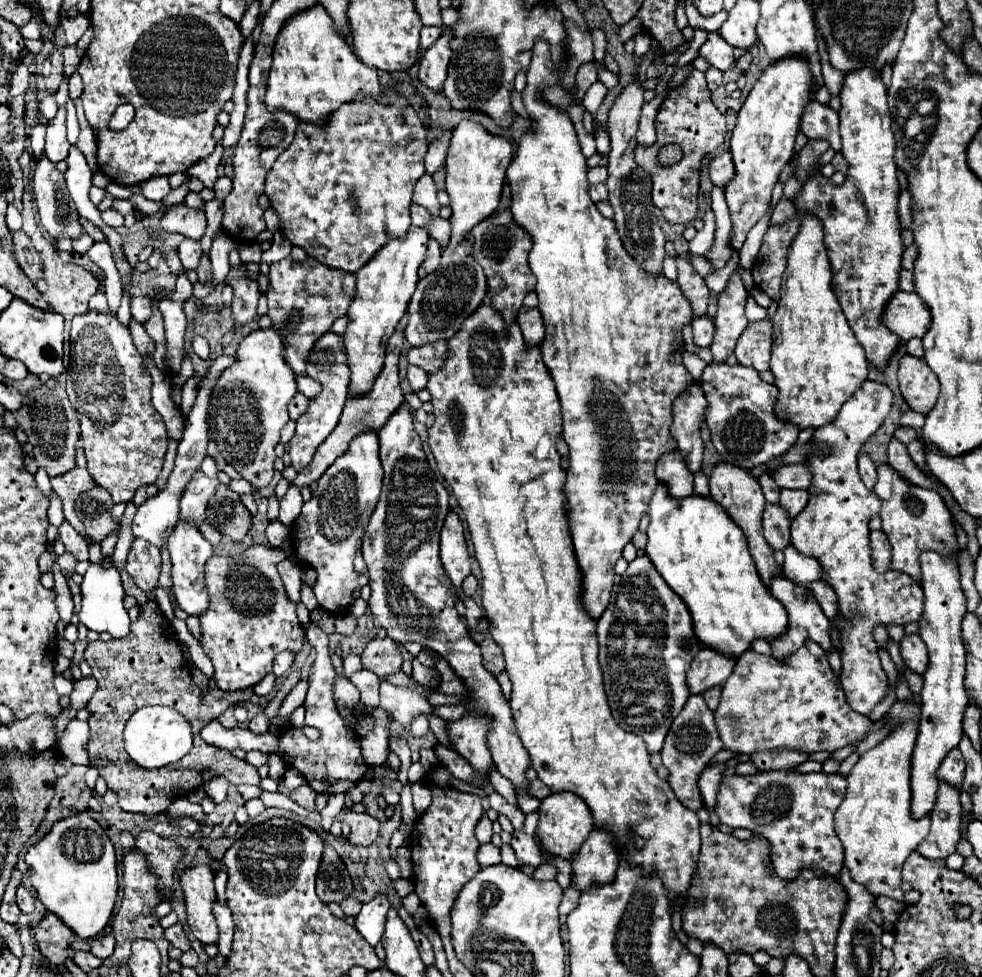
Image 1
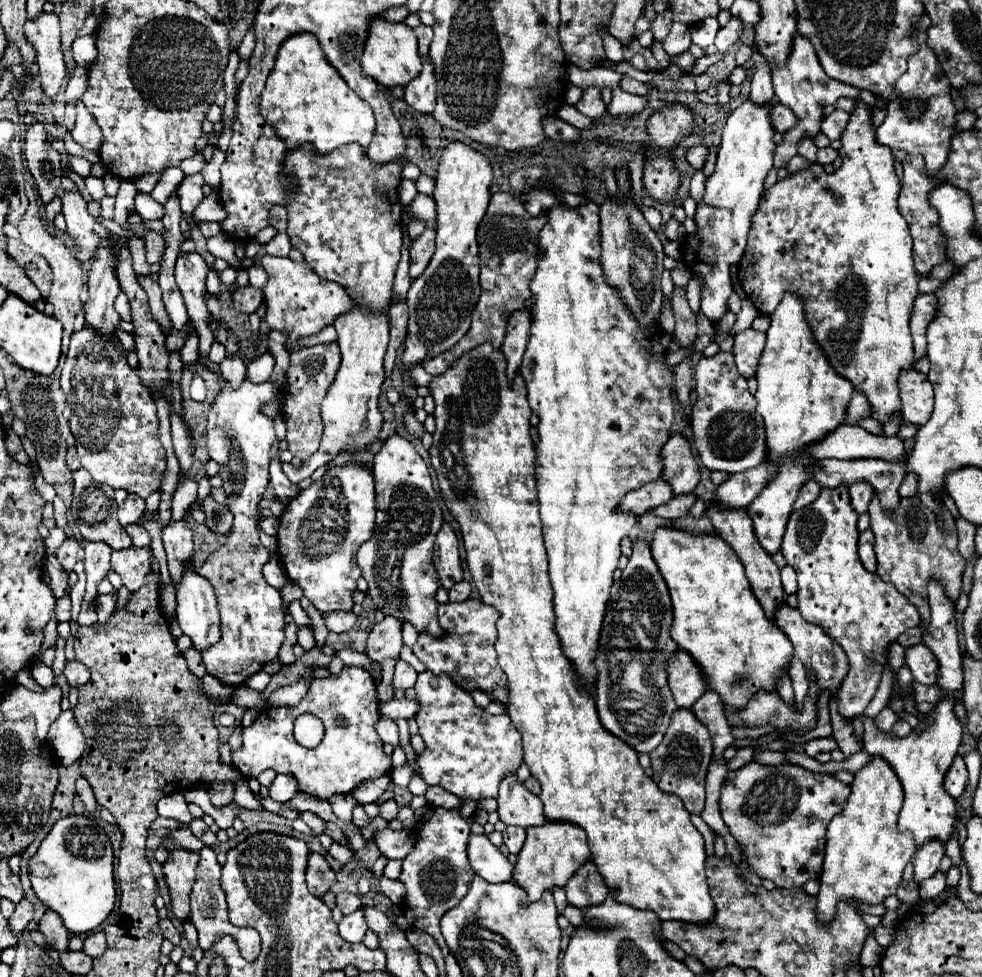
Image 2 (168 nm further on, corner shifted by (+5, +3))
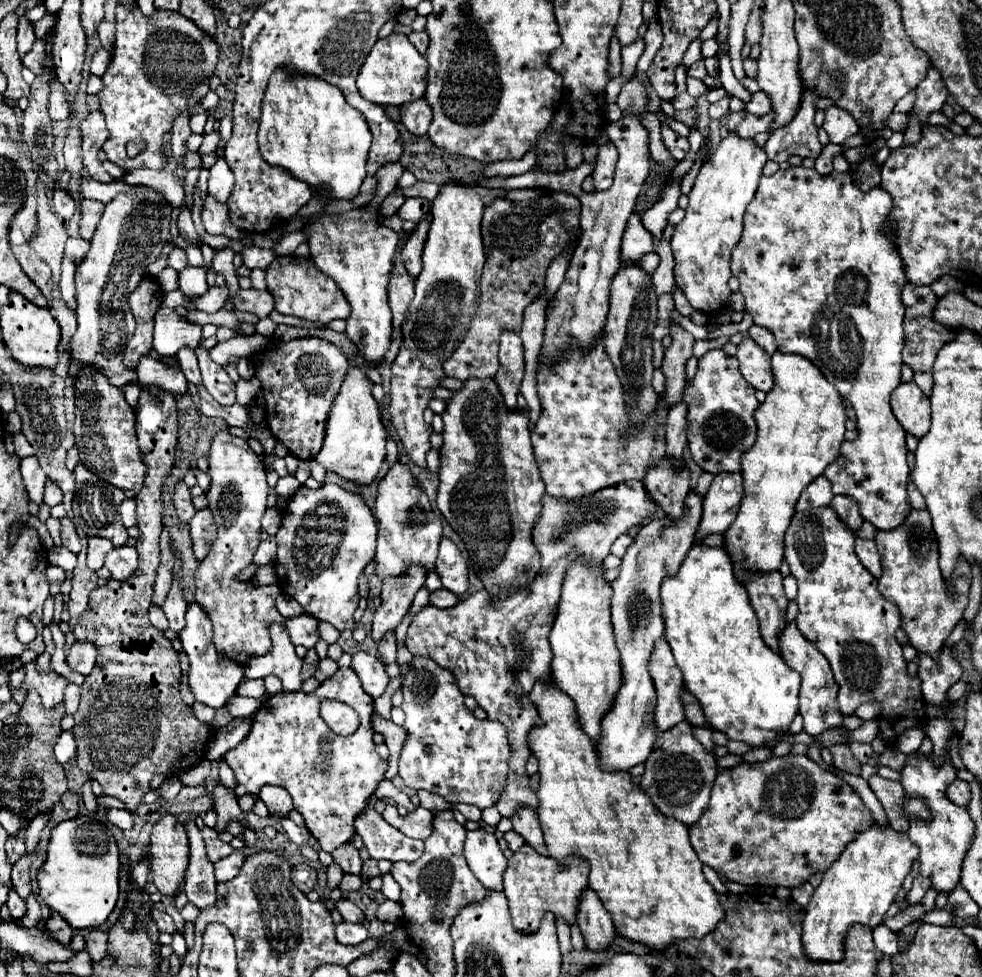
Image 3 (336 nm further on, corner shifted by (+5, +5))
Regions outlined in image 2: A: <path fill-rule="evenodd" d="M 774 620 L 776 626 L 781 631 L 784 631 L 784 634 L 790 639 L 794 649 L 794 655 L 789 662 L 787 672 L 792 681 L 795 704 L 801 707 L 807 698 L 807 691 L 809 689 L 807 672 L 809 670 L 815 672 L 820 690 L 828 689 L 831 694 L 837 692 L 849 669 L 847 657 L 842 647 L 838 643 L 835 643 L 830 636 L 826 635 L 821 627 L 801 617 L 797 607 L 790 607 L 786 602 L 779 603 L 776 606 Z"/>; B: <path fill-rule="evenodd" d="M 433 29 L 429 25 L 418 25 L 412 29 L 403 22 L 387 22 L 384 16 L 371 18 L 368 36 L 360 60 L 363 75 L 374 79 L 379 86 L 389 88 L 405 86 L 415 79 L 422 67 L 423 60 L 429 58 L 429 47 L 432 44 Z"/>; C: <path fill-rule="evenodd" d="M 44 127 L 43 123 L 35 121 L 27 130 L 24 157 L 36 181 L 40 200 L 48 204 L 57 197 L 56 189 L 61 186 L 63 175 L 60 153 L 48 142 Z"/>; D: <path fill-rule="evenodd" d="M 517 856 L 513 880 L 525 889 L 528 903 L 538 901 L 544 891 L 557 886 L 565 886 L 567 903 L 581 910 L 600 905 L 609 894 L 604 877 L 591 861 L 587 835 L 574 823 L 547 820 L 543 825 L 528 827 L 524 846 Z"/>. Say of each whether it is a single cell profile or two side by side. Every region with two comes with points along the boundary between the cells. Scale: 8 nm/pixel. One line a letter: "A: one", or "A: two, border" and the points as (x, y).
A: one
B: two, border (413, 29), (417, 50), (422, 60)
C: one
D: two, border (590, 860), (587, 859), (574, 872), (565, 882), (565, 886)

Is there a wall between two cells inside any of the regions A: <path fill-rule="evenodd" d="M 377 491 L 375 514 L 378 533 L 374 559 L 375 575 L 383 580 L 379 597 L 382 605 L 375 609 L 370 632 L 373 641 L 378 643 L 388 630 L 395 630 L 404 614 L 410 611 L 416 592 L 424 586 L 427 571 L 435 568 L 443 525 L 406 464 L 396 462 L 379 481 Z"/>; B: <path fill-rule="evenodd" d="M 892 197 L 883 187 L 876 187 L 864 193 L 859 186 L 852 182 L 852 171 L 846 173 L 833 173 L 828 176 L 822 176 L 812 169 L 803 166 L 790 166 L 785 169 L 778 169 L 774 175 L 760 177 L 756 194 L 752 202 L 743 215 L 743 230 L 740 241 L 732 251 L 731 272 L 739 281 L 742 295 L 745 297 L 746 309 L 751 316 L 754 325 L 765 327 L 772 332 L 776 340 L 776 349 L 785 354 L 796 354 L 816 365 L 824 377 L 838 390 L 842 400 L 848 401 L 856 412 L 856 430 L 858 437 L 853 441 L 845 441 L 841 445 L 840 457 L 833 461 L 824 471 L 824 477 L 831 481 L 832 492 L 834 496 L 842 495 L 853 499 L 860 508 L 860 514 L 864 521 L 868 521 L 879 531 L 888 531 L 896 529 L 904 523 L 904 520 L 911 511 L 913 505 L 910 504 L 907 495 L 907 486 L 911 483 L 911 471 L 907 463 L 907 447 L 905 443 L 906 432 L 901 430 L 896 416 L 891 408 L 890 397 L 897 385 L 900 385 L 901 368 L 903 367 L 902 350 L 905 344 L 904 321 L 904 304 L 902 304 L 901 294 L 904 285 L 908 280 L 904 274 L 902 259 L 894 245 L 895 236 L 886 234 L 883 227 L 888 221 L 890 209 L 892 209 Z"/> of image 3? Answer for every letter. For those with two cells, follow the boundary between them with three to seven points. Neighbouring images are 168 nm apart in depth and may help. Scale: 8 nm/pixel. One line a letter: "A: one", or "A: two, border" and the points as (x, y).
A: two, border (427, 570), (419, 563), (412, 563), (402, 575), (383, 580)
B: one

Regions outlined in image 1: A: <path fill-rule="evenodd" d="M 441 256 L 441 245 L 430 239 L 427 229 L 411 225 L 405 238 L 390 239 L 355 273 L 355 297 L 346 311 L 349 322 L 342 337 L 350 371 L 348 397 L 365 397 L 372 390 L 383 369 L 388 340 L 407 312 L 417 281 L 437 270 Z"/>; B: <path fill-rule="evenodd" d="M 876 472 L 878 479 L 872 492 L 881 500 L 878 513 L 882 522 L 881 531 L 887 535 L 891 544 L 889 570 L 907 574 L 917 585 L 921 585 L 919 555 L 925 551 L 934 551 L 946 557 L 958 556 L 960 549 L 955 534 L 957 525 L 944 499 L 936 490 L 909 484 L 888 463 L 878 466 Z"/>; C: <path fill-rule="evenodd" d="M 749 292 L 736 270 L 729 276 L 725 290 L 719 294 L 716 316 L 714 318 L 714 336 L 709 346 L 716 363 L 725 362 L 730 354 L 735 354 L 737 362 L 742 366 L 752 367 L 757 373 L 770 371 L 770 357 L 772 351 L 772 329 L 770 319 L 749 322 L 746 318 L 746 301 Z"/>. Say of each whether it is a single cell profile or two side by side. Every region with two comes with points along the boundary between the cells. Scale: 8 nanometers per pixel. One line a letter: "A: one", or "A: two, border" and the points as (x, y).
A: two, border (430, 239), (427, 243), (425, 257), (417, 271), (417, 275), (420, 278)
B: one
C: two, border (750, 322), (740, 333), (734, 345), (734, 353)

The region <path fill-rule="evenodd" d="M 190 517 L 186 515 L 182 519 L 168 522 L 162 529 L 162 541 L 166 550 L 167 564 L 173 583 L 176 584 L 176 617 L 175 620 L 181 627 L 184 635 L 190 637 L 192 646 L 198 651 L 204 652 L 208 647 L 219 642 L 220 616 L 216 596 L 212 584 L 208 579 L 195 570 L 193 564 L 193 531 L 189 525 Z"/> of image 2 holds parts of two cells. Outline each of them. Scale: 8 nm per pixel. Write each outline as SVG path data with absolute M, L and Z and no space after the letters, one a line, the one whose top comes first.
M190 517L168 522L162 529L162 541L166 550L167 564L173 583L177 584L183 571L183 563L193 558L193 531L189 525Z
M189 558L183 563L183 571L176 586L177 606L174 621L180 625L184 635L190 637L192 646L196 647L198 651L204 652L208 647L219 642L221 637L219 610L212 584L200 575L198 570L195 570L193 560Z

